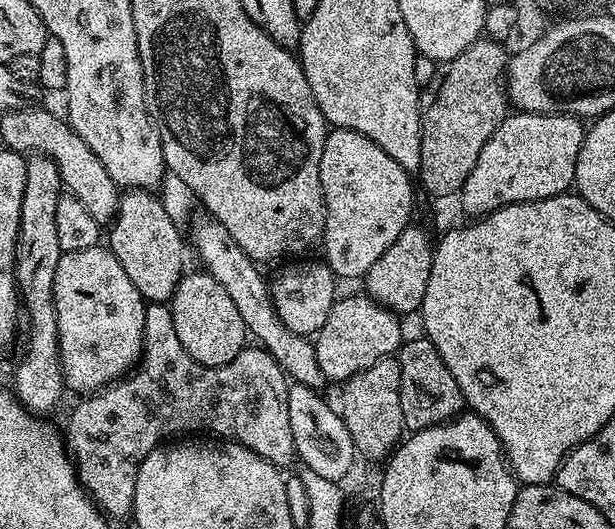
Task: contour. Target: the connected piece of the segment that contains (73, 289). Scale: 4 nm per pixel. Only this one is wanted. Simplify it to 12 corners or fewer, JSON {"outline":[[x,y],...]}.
{"outline":[[104,244],[62,253],[61,376],[88,395],[141,359],[145,298]]}

